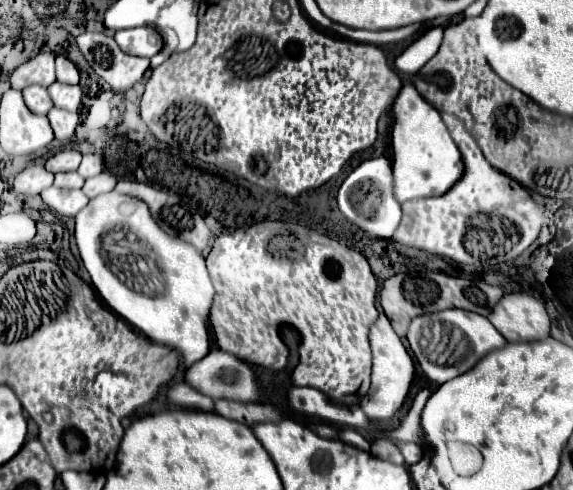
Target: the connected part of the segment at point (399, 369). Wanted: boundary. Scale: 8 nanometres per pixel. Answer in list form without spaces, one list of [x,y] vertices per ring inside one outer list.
[[[383,313],[373,323],[369,339],[371,339],[371,349],[373,349],[373,373],[371,373],[371,387],[367,395],[361,399],[361,407],[369,415],[371,421],[383,421],[383,419],[391,419],[403,407],[405,397],[409,395],[411,383],[415,379],[415,365],[405,345],[401,343],[389,319]]]

